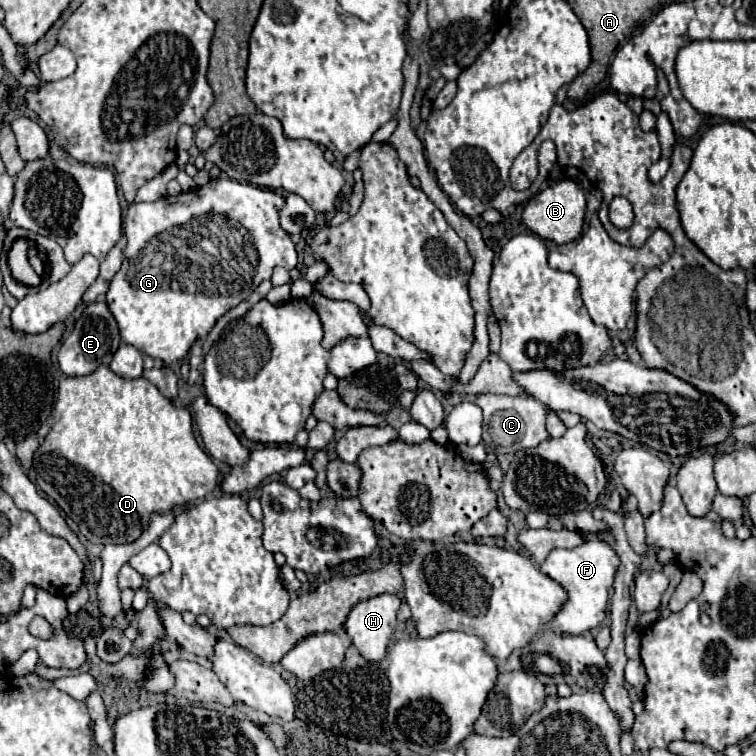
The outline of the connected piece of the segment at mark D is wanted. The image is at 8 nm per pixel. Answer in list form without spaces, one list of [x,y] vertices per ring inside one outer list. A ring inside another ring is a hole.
[[[99,366],[95,372],[87,374],[87,376],[63,376],[59,382],[59,394],[57,394],[57,402],[55,402],[55,424],[49,430],[45,442],[37,448],[35,456],[33,456],[33,468],[37,470],[37,486],[57,502],[57,506],[79,526],[79,538],[91,544],[127,544],[133,542],[141,536],[143,528],[149,522],[149,516],[153,512],[167,512],[173,506],[181,506],[185,502],[191,500],[201,500],[205,498],[209,492],[213,492],[219,484],[219,470],[217,466],[211,462],[211,458],[201,450],[201,446],[197,444],[195,436],[193,436],[193,422],[191,422],[191,414],[185,408],[177,408],[173,402],[169,402],[149,380],[145,378],[135,378],[135,380],[125,380],[117,374],[113,374],[109,370],[109,366]],[[71,464],[73,466],[81,466],[85,468],[89,474],[71,474]]]

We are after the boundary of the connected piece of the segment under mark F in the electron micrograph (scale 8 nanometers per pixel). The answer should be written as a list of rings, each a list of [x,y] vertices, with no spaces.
[[[585,540],[581,546],[573,550],[551,550],[547,560],[541,564],[541,572],[553,578],[563,590],[569,594],[563,608],[551,618],[555,632],[561,634],[585,634],[597,628],[607,618],[609,604],[609,588],[615,578],[615,570],[619,566],[619,558],[613,548],[603,540]]]

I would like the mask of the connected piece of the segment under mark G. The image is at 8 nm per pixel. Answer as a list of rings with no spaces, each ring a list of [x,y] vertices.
[[[224,172],[217,178],[213,178],[209,184],[201,186],[199,190],[193,192],[183,192],[179,196],[165,196],[157,202],[149,202],[149,204],[131,204],[127,210],[127,218],[125,218],[125,236],[127,236],[127,248],[125,248],[125,258],[123,258],[123,266],[121,270],[113,276],[111,284],[109,284],[109,292],[107,292],[107,304],[119,324],[119,332],[121,332],[121,340],[125,344],[131,344],[135,348],[139,348],[143,354],[151,356],[151,358],[159,358],[165,364],[169,362],[181,362],[189,348],[193,346],[193,342],[197,338],[203,338],[209,334],[209,330],[213,328],[213,324],[225,314],[229,312],[233,306],[241,304],[243,300],[247,300],[253,290],[263,282],[271,278],[271,272],[275,266],[283,266],[287,270],[293,270],[297,266],[297,252],[295,246],[291,242],[291,236],[281,228],[279,224],[279,212],[285,204],[285,198],[269,188],[259,188],[259,186],[251,186],[251,184],[241,184],[231,180]]]

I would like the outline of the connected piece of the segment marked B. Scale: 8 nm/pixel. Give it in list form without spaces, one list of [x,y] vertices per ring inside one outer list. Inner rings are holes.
[[[569,178],[557,180],[553,184],[549,184],[547,188],[543,188],[537,196],[533,196],[521,214],[523,224],[537,236],[551,240],[555,244],[567,244],[573,242],[583,228],[583,220],[585,220],[585,194],[581,190],[581,186]]]

